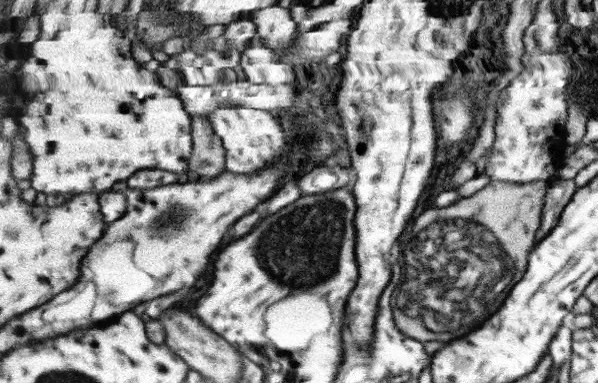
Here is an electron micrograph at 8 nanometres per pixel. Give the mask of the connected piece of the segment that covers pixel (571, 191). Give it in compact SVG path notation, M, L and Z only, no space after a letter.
M574 179L550 182L545 208L543 208L541 227L537 231L537 243L557 227L565 206L574 199L577 190L578 187Z

